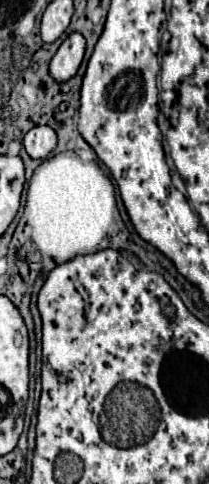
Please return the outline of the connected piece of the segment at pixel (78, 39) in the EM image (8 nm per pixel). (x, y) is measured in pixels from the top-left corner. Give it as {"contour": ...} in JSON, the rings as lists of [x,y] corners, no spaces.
{"contour":[[[72,32],[62,44],[60,48],[56,50],[52,62],[50,62],[50,74],[52,78],[64,82],[64,80],[70,80],[80,64],[82,64],[82,58],[84,58],[84,48],[86,48],[86,40],[80,32]]]}

